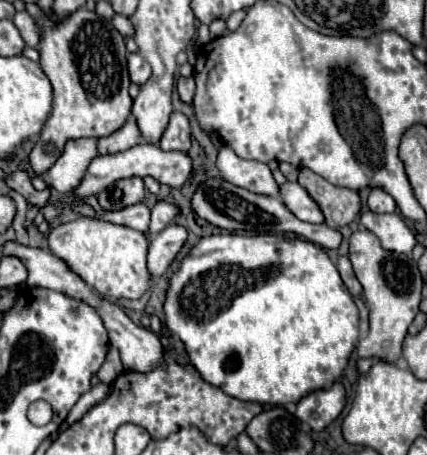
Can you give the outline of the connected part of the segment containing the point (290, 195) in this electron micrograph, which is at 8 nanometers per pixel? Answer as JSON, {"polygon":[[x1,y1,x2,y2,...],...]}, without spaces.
{"polygon":[[286,181,284,185,280,185,280,197,282,197,282,203,284,203,300,221,324,223,322,211,318,211,318,205,310,199,308,191,306,191,302,185]]}

